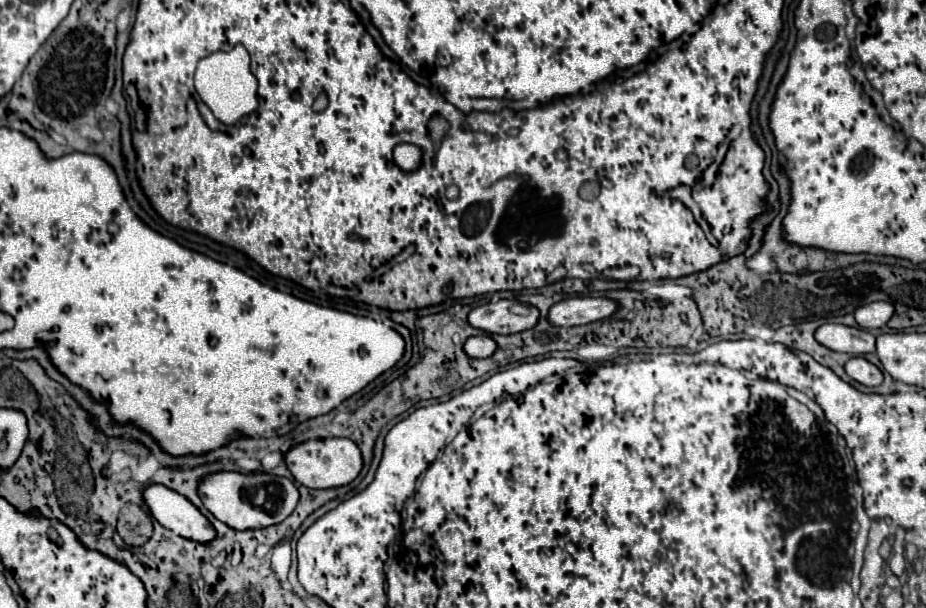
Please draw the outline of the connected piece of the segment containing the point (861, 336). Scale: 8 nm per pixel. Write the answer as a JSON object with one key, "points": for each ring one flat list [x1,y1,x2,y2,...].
{"points":[[823,324,815,332,815,338,835,352,847,352,855,356,875,352,875,336,861,328,851,328,843,324]]}

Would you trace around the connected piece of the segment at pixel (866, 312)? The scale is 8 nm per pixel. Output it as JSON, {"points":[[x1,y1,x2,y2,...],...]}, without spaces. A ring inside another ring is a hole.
{"points":[[871,302,855,310,855,320,861,328,881,328,893,316,893,304,889,302]]}

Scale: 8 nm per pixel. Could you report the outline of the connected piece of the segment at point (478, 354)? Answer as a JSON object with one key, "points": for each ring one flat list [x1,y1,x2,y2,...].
{"points":[[473,336,465,342,463,348,471,358,489,358,495,354,497,344,491,336]]}

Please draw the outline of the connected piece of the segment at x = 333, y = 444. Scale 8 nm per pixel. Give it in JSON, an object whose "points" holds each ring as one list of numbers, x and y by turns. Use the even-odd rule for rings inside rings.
{"points":[[325,438,325,440,303,442,287,452,285,462,291,474,295,476,295,480,313,490,327,490,327,488,339,488,351,484,363,468,361,450,349,438]]}

